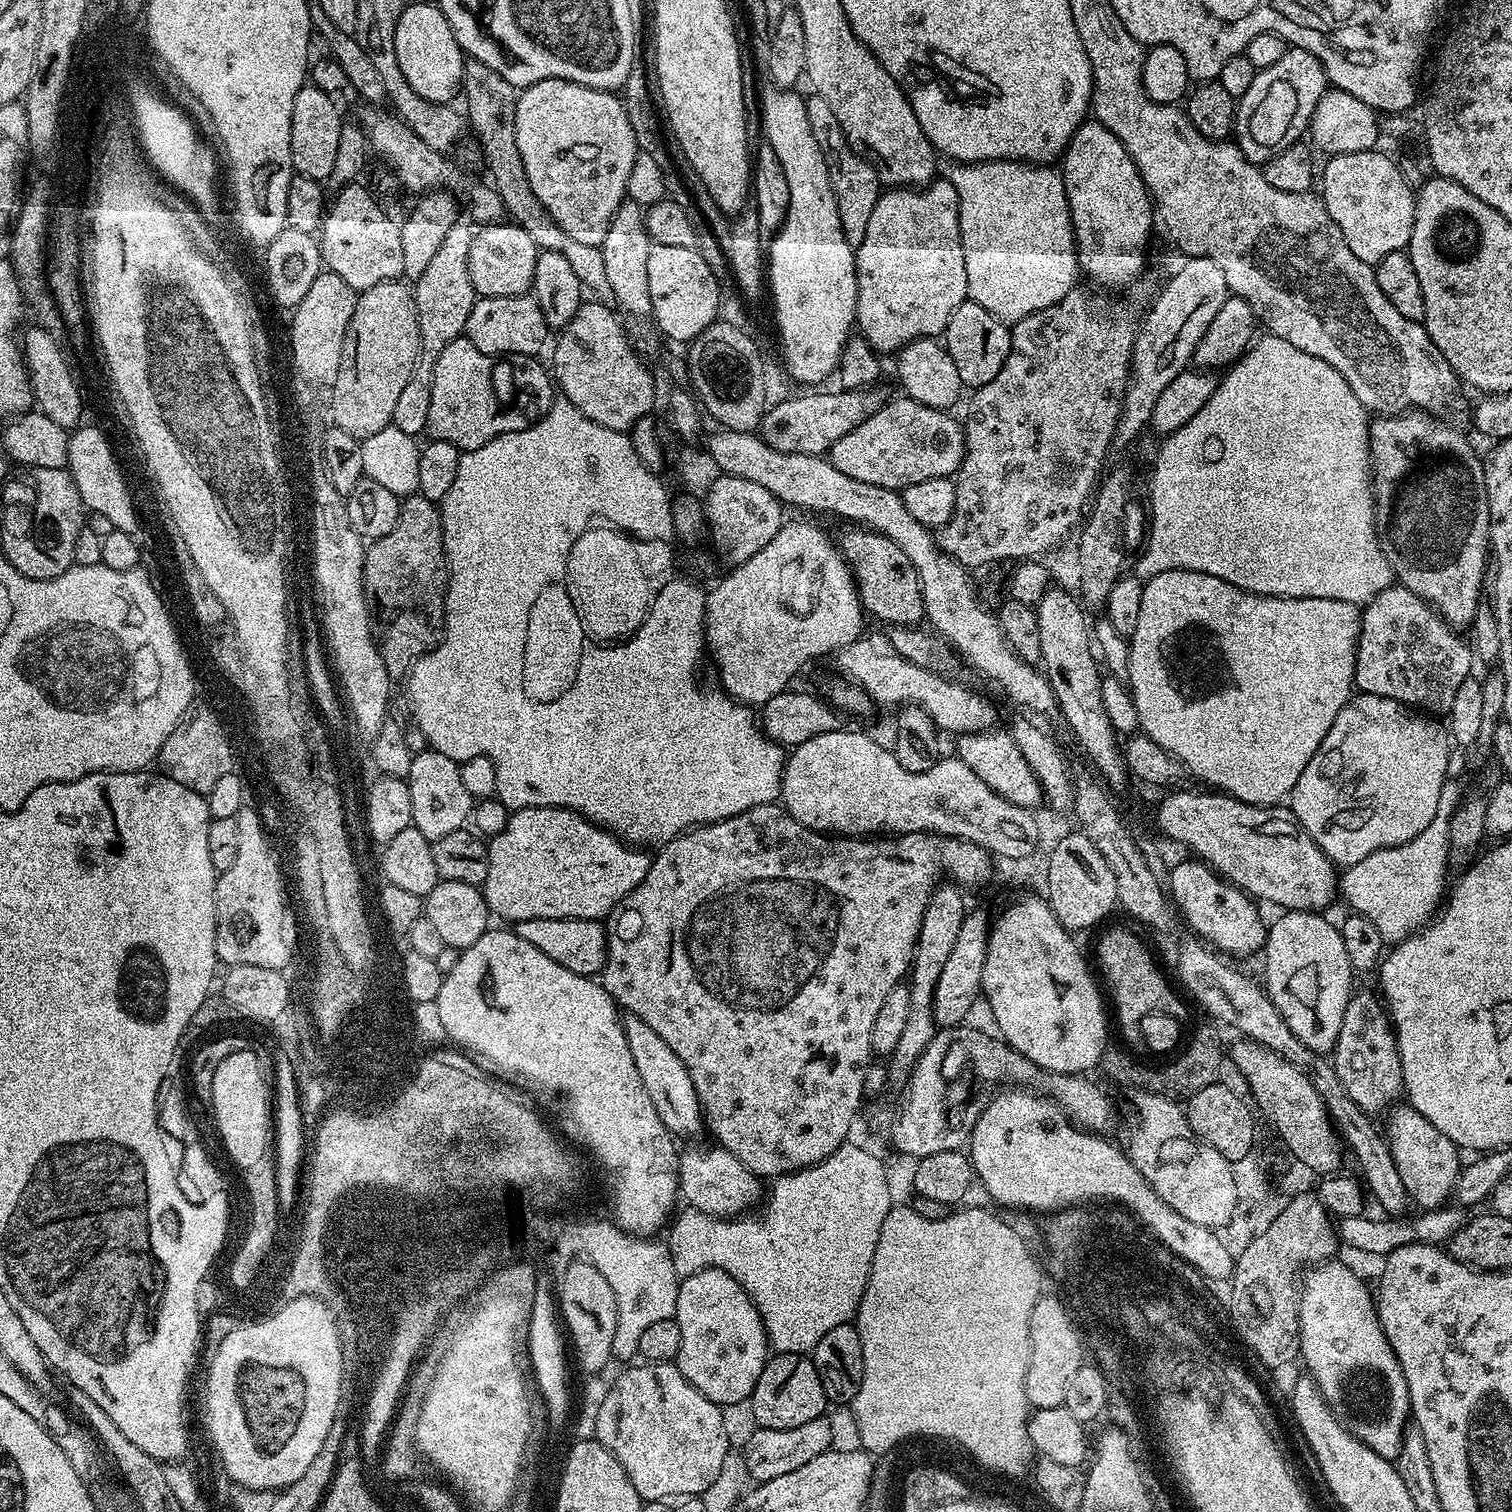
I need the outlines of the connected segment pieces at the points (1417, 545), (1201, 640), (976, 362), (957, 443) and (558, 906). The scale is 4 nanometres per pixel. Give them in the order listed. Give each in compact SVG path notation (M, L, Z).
M1409 410L1399 414L1380 414L1371 421L1368 429L1368 446L1370 449L1370 480L1372 485L1372 499L1376 513L1376 535L1380 538L1380 549L1386 558L1386 562L1392 567L1393 577L1403 587L1409 588L1418 598L1422 598L1427 604L1432 605L1446 623L1451 624L1457 630L1469 627L1478 610L1478 602L1482 598L1480 592L1484 588L1484 559L1490 556L1490 541L1488 539L1488 527L1490 526L1490 514L1488 513L1488 495L1484 489L1484 466L1481 457L1476 457L1472 444L1459 432L1459 427L1451 423L1436 419L1426 412Z
M1186 570L1159 572L1157 576L1153 576L1151 580L1144 584L1142 610L1138 613L1138 626L1134 626L1134 634L1130 637L1130 643L1128 644L1127 687L1131 691L1132 701L1138 710L1138 718L1140 719L1140 728L1142 729L1143 735L1149 736L1159 748L1164 748L1170 754L1177 756L1191 775L1193 772L1198 779L1205 780L1208 784L1213 784L1213 786L1216 787L1213 789L1230 795L1236 800L1241 800L1243 804L1250 804L1253 806L1276 806L1276 803L1278 803L1283 796L1284 799L1291 797L1292 787L1298 782L1302 770L1306 770L1306 762L1310 762L1310 758L1314 758L1318 746L1322 746L1322 738L1326 738L1330 726L1334 726L1334 718L1338 718L1340 711L1346 707L1349 700L1351 700L1354 695L1356 647L1360 645L1361 615L1361 609L1357 607L1357 605L1351 604L1350 602L1342 602L1341 600L1331 600L1330 598L1294 598L1293 596L1259 596L1256 592L1247 592L1238 586L1234 586L1230 582L1222 582L1222 578L1214 578L1210 574L1187 572Z
M967 299L950 318L947 328L942 333L942 343L947 348L950 358L954 358L954 367L958 370L958 378L965 389L975 390L986 386L986 382L994 382L998 370L1006 362L1006 354L1010 354L1012 333L1009 325L994 318L990 310L982 310L974 301Z
M899 398L889 399L884 407L875 412L862 426L850 430L830 449L833 466L848 474L850 478L858 478L858 482L870 482L874 486L903 490L914 482L926 482L930 478L955 477L964 463L966 455L966 432L958 421L947 411L919 404L917 400Z
M517 808L509 815L506 826L498 835L491 837L488 844L488 869L482 885L484 900L487 902L489 913L493 917L501 916L504 920L512 920L511 922L533 920L534 918L600 920L607 917L612 909L620 903L620 900L626 898L626 894L630 894L635 890L642 882L642 878L646 878L650 856L647 856L644 852L647 851L641 850L636 846L629 846L623 839L617 838L613 833L585 820L583 816L578 815L571 808Z

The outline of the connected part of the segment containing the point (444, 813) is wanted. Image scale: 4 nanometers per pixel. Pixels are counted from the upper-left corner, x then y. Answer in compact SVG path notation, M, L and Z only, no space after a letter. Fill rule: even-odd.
M435 750L415 753L407 774L412 807L412 823L428 840L446 838L446 834L461 831L469 823L474 799L464 785L461 765L446 754ZM465 823L465 824L464 824Z

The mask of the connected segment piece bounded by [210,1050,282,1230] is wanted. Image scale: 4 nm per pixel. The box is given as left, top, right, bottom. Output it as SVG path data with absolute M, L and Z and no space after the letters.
M239 1050L230 1054L230 1058L218 1065L214 1071L214 1102L211 1115L216 1115L216 1128L220 1131L220 1140L228 1151L230 1159L236 1163L240 1171L240 1180L248 1191L248 1204L252 1207L252 1218L255 1227L263 1230L268 1224L277 1223L276 1207L282 1204L276 1184L276 1146L274 1143L274 1107L272 1108L272 1092L268 1089L268 1080L264 1077L264 1068L260 1065L261 1057L252 1051Z

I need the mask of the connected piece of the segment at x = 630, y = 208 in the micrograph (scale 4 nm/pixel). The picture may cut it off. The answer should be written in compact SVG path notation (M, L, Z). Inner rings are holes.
M624 199L618 206L614 218L610 218L610 230L606 230L606 238L599 249L605 262L606 278L612 295L628 312L637 312L647 317L652 311L650 302L650 282L646 274L646 262L650 258L653 243L648 239L644 229L644 208L630 199Z

